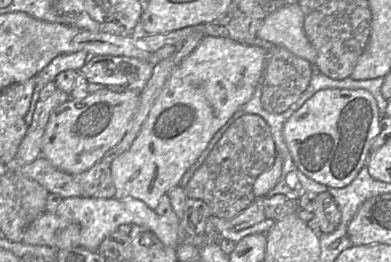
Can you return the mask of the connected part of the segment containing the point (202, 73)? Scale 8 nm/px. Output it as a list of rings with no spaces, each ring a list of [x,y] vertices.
[[[205,36],[167,79],[131,147],[111,162],[114,197],[132,197],[155,210],[161,197],[178,186],[183,175],[207,148],[215,133],[251,99],[265,65],[266,50],[262,47],[241,44],[229,37]]]

